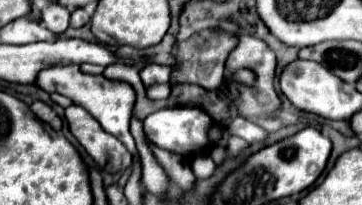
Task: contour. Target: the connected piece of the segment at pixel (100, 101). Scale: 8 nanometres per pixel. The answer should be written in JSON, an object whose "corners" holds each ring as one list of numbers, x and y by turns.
{"corners":[[78,65,46,67,38,73,34,83,40,89,44,89,46,93,60,93,60,95,72,99,72,103,84,107,102,125,102,129,106,133,118,137,132,155,138,155,132,135,128,133,128,125,130,125,130,117,132,117,132,109,134,109,134,101,136,101,136,93,134,93,132,85,122,83,122,81,110,81,104,75,86,75,80,71]]}

